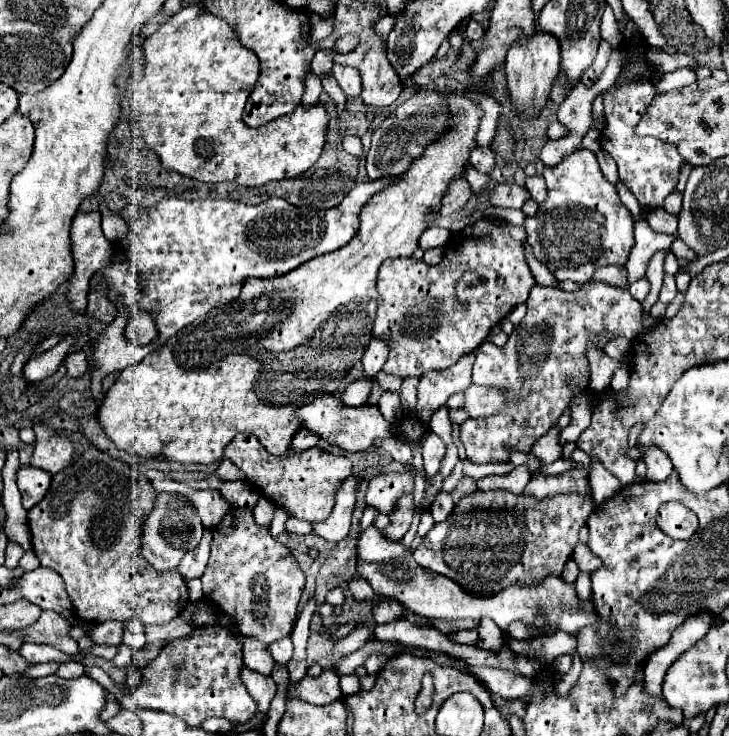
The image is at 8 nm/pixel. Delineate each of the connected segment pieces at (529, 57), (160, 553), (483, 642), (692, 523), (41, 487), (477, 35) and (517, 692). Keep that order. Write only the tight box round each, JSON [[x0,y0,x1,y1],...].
[[505,30,561,116],[141,490,203,570],[477,618,503,650],[657,501,699,540],[17,466,51,510],[465,20,485,40],[469,668,531,700]]

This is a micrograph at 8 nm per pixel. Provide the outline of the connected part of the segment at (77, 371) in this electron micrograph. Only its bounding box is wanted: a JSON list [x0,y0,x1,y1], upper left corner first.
[65,352,89,378]

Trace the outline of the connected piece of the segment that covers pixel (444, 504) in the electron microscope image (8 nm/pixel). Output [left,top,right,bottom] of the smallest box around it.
[431,490,455,522]

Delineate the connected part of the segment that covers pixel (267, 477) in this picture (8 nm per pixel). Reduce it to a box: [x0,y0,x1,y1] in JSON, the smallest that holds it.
[221,434,353,524]

